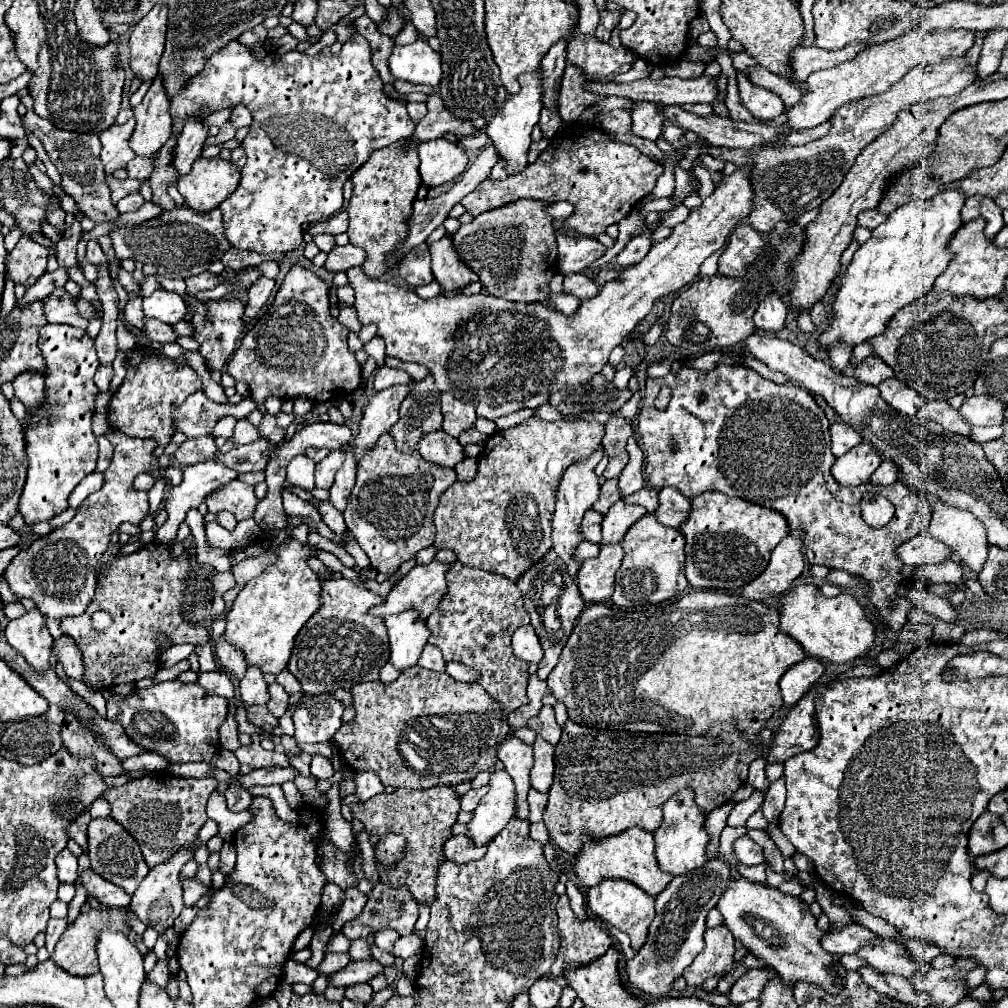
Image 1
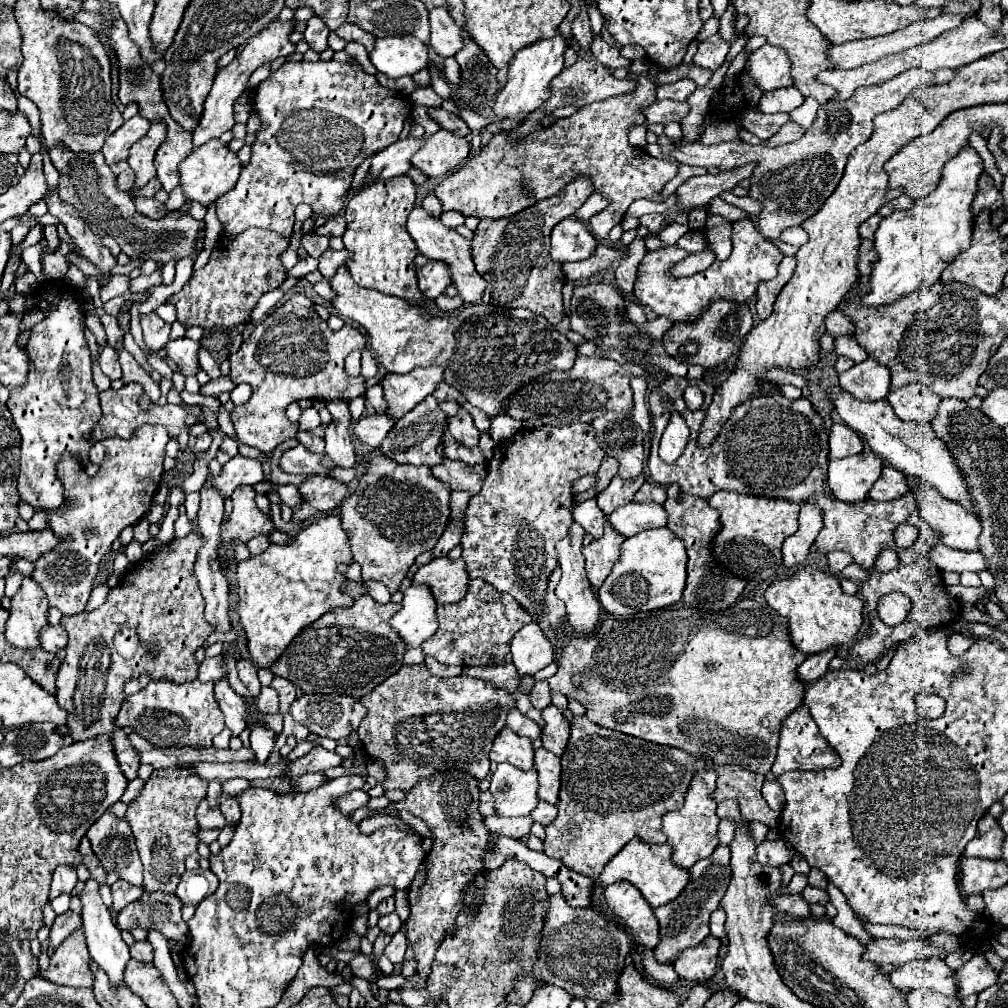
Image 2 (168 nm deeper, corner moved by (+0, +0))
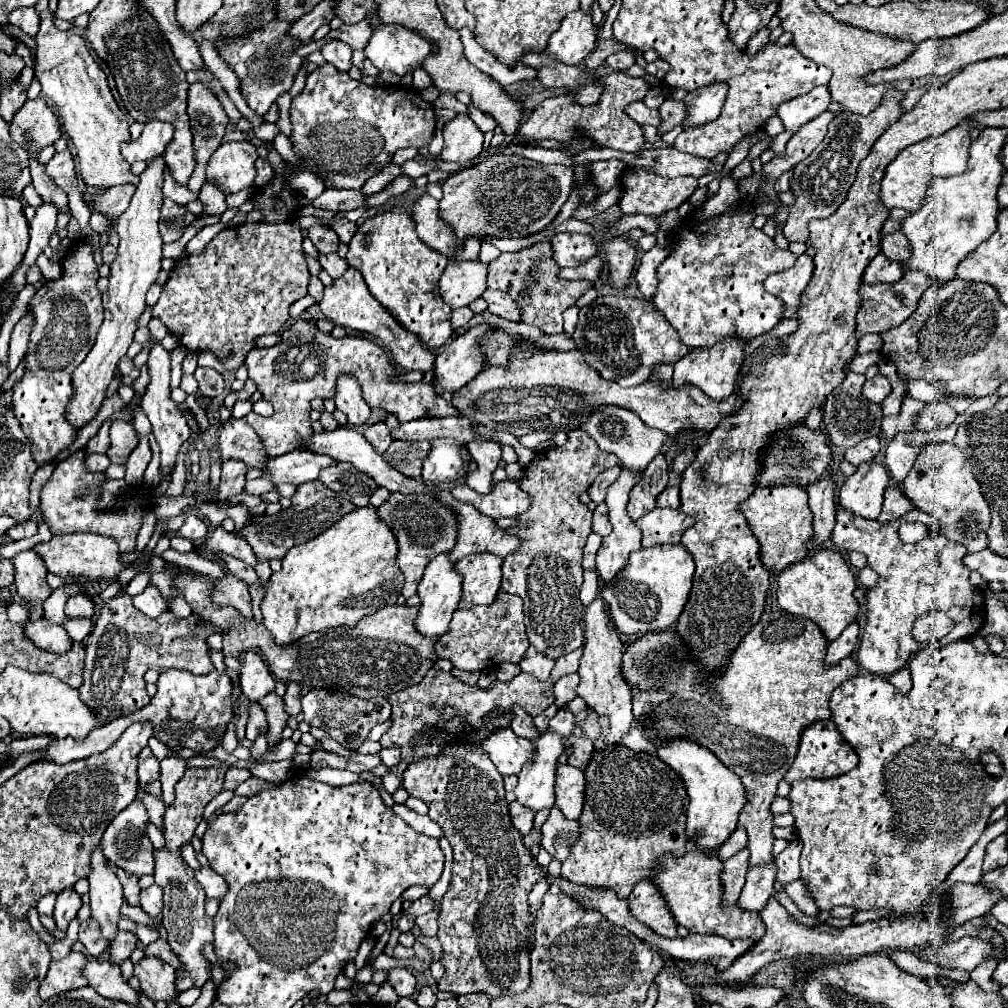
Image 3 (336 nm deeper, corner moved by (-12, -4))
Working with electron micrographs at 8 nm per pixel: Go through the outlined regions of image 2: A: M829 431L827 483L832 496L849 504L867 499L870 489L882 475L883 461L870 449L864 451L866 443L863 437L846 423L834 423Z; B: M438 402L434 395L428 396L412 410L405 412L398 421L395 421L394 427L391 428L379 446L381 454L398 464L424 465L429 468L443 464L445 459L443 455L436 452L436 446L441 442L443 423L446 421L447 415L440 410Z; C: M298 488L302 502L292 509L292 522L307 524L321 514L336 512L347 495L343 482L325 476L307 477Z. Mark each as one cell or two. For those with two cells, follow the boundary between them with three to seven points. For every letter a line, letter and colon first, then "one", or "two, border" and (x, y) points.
A: two, border (863, 451), (846, 456), (829, 460)
B: one
C: one

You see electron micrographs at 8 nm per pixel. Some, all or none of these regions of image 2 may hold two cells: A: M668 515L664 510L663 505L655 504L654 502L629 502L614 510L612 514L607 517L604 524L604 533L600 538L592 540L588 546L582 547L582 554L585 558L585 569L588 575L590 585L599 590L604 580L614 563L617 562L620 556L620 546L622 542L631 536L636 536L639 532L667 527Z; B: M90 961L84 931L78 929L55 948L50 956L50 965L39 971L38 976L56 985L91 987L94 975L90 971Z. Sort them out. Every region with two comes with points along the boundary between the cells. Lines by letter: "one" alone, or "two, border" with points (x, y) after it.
A: two, border (607, 518), (608, 522), (625, 538)
B: one

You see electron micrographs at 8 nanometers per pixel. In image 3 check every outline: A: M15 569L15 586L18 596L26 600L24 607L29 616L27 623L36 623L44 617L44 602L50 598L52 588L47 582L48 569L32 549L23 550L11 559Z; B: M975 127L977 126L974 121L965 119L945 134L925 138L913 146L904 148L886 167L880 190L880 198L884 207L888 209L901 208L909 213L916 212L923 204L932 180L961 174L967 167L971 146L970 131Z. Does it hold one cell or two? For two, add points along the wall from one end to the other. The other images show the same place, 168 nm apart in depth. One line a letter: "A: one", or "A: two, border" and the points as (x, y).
A: one
B: one

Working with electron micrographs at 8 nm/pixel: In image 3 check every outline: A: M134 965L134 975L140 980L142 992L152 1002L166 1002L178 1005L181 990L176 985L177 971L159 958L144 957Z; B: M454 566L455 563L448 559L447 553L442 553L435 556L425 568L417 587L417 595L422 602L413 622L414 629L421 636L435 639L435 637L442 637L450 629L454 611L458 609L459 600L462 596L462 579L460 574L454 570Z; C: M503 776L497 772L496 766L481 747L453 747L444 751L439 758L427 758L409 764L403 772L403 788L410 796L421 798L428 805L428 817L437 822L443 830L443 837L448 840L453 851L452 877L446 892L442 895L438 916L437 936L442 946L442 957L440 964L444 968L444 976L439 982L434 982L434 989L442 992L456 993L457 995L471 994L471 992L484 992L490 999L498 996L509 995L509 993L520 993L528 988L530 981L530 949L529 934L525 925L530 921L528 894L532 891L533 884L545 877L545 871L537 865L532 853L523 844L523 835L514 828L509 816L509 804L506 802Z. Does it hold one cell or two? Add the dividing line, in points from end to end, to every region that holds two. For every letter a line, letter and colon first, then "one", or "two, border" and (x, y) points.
A: one
B: one
C: one

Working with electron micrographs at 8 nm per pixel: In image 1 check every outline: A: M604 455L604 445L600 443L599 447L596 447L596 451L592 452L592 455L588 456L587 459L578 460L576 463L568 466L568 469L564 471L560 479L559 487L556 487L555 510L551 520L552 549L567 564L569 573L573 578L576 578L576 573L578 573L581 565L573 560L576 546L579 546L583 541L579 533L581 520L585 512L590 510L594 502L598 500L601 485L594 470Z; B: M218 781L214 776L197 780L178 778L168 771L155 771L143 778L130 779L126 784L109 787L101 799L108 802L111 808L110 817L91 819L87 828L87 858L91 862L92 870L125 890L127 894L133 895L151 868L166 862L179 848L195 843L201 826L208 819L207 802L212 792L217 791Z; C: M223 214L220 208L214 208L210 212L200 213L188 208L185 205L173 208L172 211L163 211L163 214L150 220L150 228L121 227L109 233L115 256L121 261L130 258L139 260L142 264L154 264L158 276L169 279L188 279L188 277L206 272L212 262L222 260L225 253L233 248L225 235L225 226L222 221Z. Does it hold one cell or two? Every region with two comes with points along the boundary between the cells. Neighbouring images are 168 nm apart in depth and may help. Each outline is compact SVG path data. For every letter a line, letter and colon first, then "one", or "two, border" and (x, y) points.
A: one
B: two, border (110, 817), (115, 819), (135, 839), (141, 848), (145, 863), (150, 868)
C: one

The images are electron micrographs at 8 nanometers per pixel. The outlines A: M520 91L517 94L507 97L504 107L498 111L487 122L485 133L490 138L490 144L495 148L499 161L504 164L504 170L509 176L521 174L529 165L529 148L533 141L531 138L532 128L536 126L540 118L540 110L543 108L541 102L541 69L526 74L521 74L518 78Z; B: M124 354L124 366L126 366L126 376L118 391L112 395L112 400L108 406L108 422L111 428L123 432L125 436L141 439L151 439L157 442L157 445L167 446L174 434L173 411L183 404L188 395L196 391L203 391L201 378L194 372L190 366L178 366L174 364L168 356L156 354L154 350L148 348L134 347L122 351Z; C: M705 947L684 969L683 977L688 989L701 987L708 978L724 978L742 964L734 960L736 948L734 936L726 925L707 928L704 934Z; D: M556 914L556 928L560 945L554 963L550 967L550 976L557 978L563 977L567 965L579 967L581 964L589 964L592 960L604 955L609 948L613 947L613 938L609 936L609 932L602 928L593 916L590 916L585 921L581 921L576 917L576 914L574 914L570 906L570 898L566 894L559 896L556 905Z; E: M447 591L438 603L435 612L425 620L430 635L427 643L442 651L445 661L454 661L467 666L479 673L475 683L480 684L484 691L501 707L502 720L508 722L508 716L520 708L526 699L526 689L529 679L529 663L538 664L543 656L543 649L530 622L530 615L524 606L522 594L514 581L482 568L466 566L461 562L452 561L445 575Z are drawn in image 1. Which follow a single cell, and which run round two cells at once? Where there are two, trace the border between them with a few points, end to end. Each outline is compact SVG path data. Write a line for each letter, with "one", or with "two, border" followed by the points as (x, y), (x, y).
A: one
B: one
C: one
D: one
E: two, border (528, 623), (518, 627), (511, 634), (510, 644), (512, 651), (518, 657), (529, 662)

